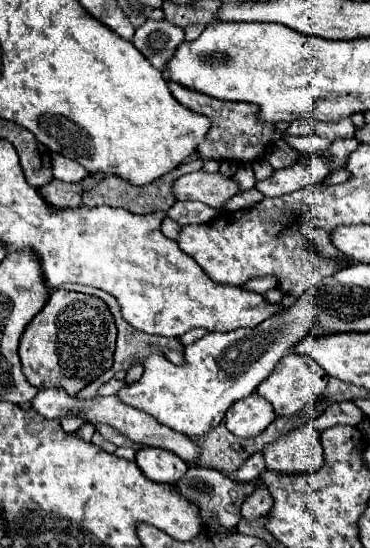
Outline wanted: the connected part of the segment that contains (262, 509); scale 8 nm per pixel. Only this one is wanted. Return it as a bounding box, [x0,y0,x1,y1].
[240,485,272,519]

